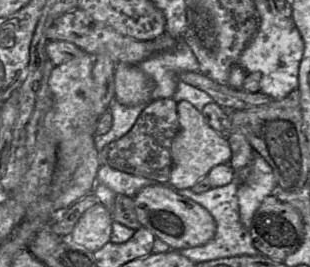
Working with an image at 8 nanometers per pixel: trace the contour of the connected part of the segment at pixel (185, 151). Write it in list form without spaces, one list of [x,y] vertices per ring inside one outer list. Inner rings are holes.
[[[180,100],[177,102],[177,111],[180,129],[172,142],[173,165],[168,183],[178,189],[184,189],[191,188],[198,180],[207,176],[213,167],[228,164],[232,151],[227,137],[213,129],[194,105]]]

